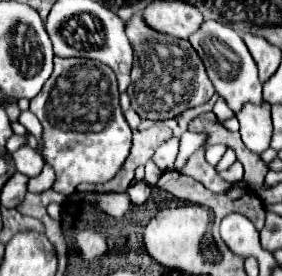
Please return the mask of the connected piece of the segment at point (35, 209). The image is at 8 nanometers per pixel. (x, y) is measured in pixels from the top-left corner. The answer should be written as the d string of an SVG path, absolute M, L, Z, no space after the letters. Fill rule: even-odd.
M26 195L24 203L20 207L16 207L22 215L32 215L36 219L40 219L44 223L44 207L42 207L42 197L40 195Z

